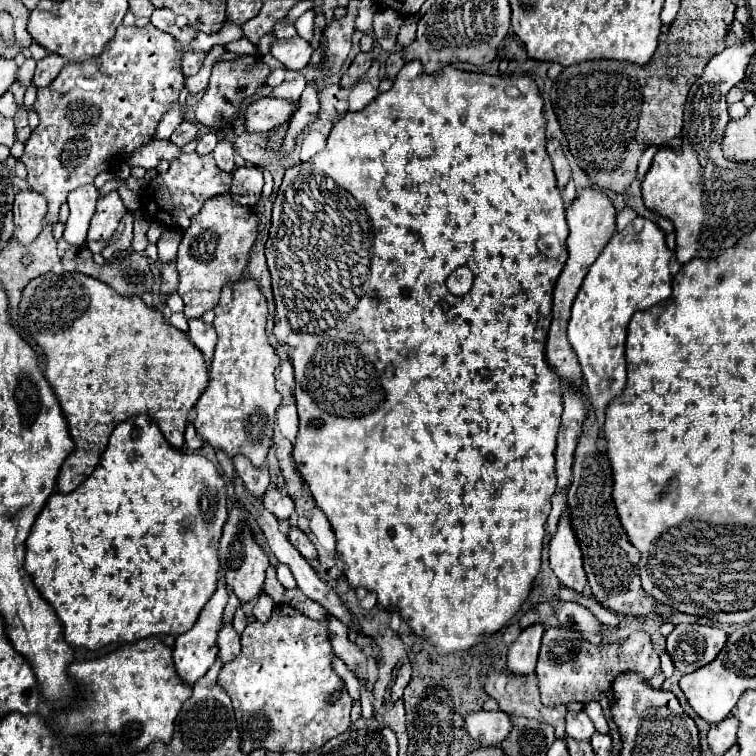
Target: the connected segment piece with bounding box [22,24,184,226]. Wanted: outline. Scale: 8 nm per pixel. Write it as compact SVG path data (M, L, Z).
M146 24L144 28L118 26L116 36L108 42L100 58L90 58L80 66L68 62L50 86L38 90L34 110L38 112L40 124L32 130L32 136L24 146L22 162L28 170L26 182L30 188L44 194L48 200L46 220L50 226L58 224L60 206L66 202L70 190L94 182L100 172L114 170L128 160L126 154L132 154L156 136L160 118L172 108L174 102L178 102L182 86L184 76L176 64L174 38L162 30L156 30L152 24Z

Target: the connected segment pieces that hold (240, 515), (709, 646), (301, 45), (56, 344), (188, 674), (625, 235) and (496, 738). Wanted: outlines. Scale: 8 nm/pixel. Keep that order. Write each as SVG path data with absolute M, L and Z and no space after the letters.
M234 506L230 510L228 522L226 522L222 538L220 538L220 562L222 562L222 574L228 582L228 586L240 598L242 604L258 598L258 594L264 588L264 574L266 574L266 568L270 566L270 562L268 562L268 554L264 552L264 548L254 540L254 534L250 530L244 510L238 506Z
M678 624L666 638L666 652L672 656L676 670L690 674L710 664L724 648L728 634L722 628L700 624Z
M294 36L288 40L278 40L274 38L270 42L270 54L280 60L284 64L284 68L288 70L302 70L308 66L310 56L312 56L312 46L302 38L302 36Z
M44 274L24 288L18 316L18 328L24 328L26 338L34 340L46 354L48 366L44 374L62 404L70 436L76 444L60 468L58 490L62 494L76 490L94 472L112 430L132 416L148 414L174 448L184 448L188 412L206 390L210 376L204 354L190 342L186 332L166 322L162 312L148 308L140 298L122 298L104 282L84 274Z
M218 580L218 590L214 596L208 600L208 604L202 608L196 624L192 630L180 634L174 644L174 664L180 674L180 678L188 684L194 684L198 678L206 674L206 670L214 664L216 654L218 654L218 632L222 628L222 612L228 604L228 586L224 580Z
M636 218L622 234L614 234L598 260L592 264L574 300L568 322L568 342L582 366L590 404L594 410L606 408L626 386L624 342L626 328L636 310L666 300L672 292L668 270L672 252L666 248L664 232L650 220Z
M480 710L466 718L466 730L480 746L498 746L506 738L508 730L512 730L510 726L510 718L502 710Z

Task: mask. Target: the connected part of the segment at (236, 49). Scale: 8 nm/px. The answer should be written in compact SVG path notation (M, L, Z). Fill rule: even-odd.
M245 36L240 40L225 44L225 47L229 52L237 54L255 55L257 51L256 45L253 45Z

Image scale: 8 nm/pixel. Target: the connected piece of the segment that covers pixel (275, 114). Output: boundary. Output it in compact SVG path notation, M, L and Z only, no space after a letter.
M260 98L252 102L246 110L246 126L248 132L270 132L292 120L300 102L282 100L282 98Z

